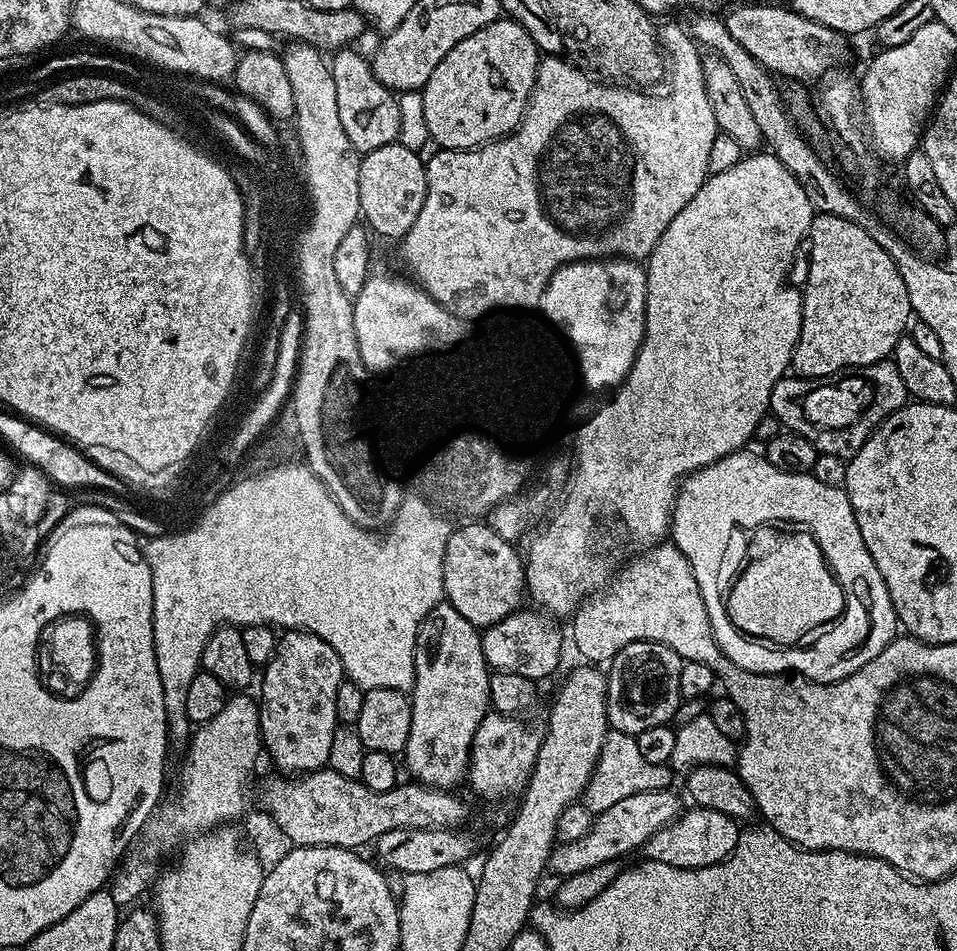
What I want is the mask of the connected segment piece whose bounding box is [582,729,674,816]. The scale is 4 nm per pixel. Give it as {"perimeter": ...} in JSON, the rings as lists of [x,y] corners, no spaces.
{"perimeter":[[[609,729],[604,736],[595,770],[584,789],[582,802],[593,812],[593,815],[597,816],[632,794],[669,789],[672,786],[672,777],[674,772],[668,764],[656,765],[646,762],[638,749],[635,737]]]}

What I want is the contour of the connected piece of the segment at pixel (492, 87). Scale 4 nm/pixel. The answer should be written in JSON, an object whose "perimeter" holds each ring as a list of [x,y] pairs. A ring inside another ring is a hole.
{"perimeter":[[[497,18],[482,26],[482,30],[470,34],[470,38],[462,38],[462,42],[458,42],[458,46],[454,46],[454,50],[450,50],[450,54],[446,54],[438,66],[434,66],[434,74],[430,74],[424,83],[422,103],[429,137],[437,140],[441,149],[467,150],[515,133],[528,107],[528,97],[532,95],[536,68],[541,59],[541,53],[530,34],[511,18]]]}

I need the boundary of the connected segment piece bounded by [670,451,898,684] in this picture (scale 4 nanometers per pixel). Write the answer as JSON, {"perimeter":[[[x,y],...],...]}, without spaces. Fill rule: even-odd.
{"perimeter":[[[759,451],[751,456],[744,455],[723,456],[716,463],[684,477],[682,487],[676,494],[676,502],[672,505],[671,543],[687,558],[694,570],[694,578],[698,578],[716,644],[726,654],[726,658],[730,658],[730,662],[734,662],[742,670],[757,674],[799,674],[809,682],[821,684],[844,680],[862,666],[866,666],[866,662],[878,658],[878,654],[882,654],[884,647],[898,632],[898,618],[890,602],[890,594],[882,582],[882,574],[878,574],[874,566],[874,558],[870,558],[866,550],[866,542],[862,542],[862,530],[858,530],[850,498],[843,487],[836,485],[835,488],[834,485],[819,480],[816,474],[780,472],[778,466],[774,466]],[[764,520],[788,520],[788,524],[808,524],[808,528],[812,528],[812,532],[820,536],[820,544],[824,544],[828,560],[836,564],[836,572],[840,572],[840,580],[844,580],[844,588],[848,588],[848,612],[852,612],[852,600],[856,600],[856,644],[844,638],[839,644],[816,644],[816,648],[808,648],[808,652],[756,652],[756,644],[744,644],[744,640],[740,640],[740,636],[736,636],[736,632],[728,628],[728,620],[724,620],[724,588],[728,588],[728,578],[736,572],[739,560],[745,559],[748,553],[750,538],[746,534],[751,528],[756,528],[756,524],[764,524]]]}

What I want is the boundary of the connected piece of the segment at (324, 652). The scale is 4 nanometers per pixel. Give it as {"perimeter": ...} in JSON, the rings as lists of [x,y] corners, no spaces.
{"perimeter":[[[288,630],[283,633],[276,641],[276,652],[270,658],[270,662],[263,665],[264,681],[260,684],[260,696],[258,695],[258,707],[260,710],[260,738],[262,748],[265,753],[272,755],[272,760],[280,768],[285,768],[288,774],[307,774],[323,769],[330,758],[330,746],[334,740],[334,734],[338,727],[336,718],[336,699],[338,698],[338,686],[346,679],[344,667],[338,658],[338,654],[334,654],[334,650],[325,640],[318,638],[312,632],[303,630]]]}

